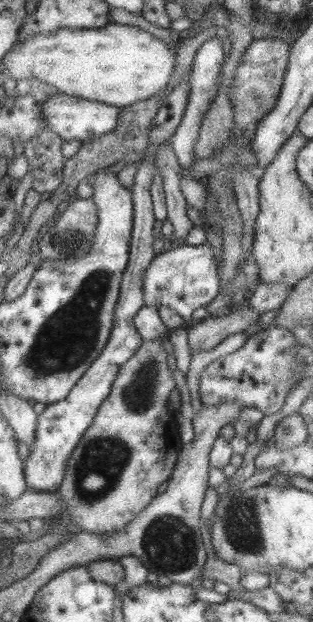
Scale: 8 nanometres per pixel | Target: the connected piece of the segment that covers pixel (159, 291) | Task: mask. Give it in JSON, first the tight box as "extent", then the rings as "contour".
{"extent":[142,241,219,324],"contour":[[[207,241],[196,246],[178,244],[175,248],[155,256],[145,269],[142,282],[144,305],[168,306],[182,318],[183,323],[189,324],[191,312],[205,306],[219,294],[219,284],[215,254]]]}

